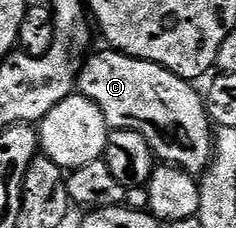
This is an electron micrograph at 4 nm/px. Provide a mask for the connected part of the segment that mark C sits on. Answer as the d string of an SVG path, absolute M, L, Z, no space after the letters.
M116 50L104 51L95 53L85 65L84 63L80 65L76 83L80 95L86 96L91 102L95 102L95 106L99 106L110 129L122 128L143 134L147 146L151 146L154 157L161 164L174 164L184 172L204 173L209 167L211 141L214 139L215 132L211 127L202 93L196 92L193 89L196 87L190 81L171 74L171 70L163 66L140 60L134 56L125 56Z

